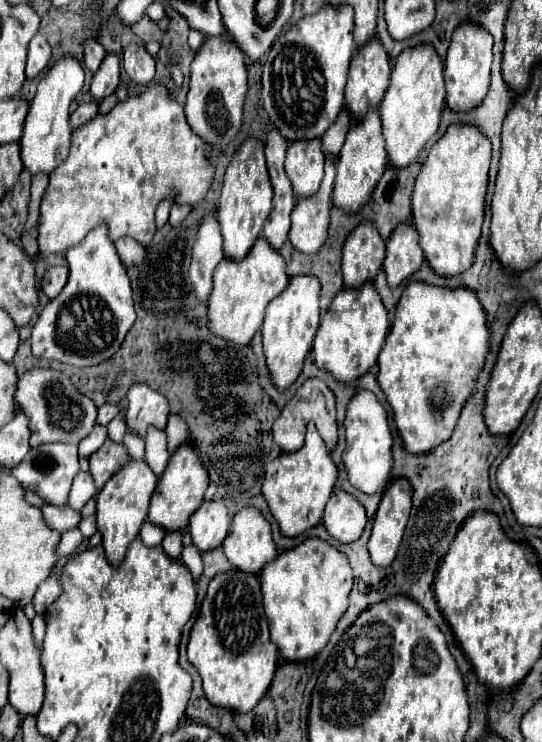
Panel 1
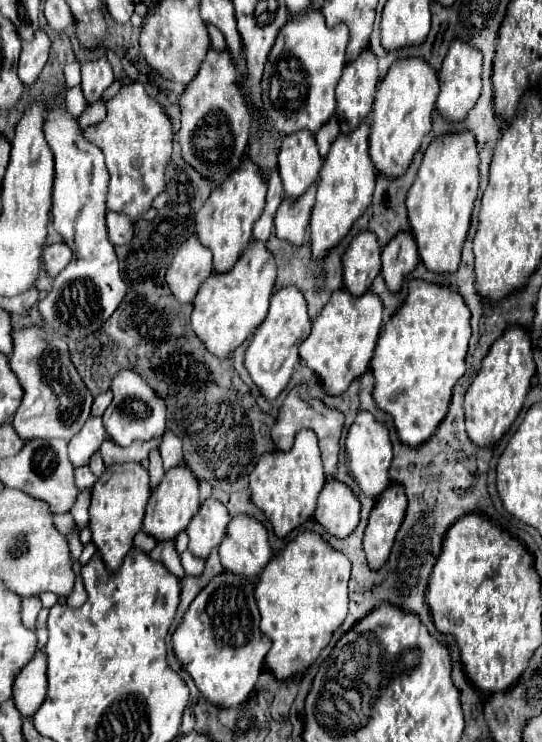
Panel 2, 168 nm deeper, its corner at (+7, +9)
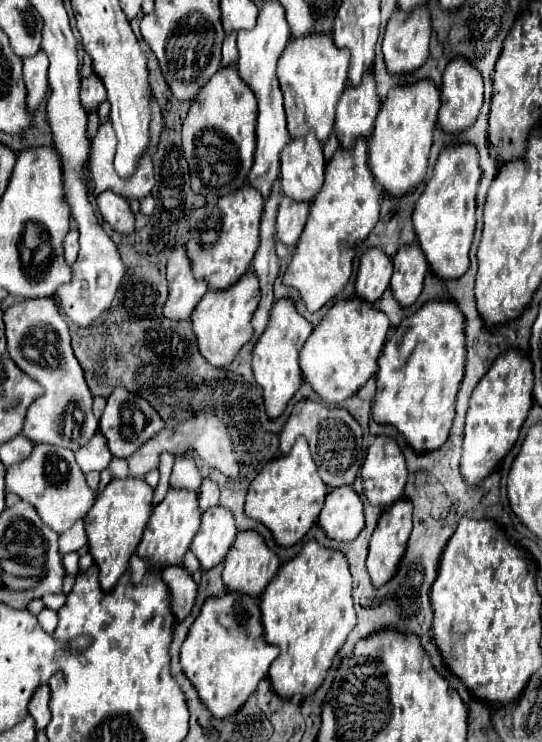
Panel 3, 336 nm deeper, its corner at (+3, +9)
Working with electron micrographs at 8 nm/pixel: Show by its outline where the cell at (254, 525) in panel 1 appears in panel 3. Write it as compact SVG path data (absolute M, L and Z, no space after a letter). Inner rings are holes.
M239 531L225 557L223 583L231 591L261 595L277 569L279 557L267 547L263 537L257 531Z

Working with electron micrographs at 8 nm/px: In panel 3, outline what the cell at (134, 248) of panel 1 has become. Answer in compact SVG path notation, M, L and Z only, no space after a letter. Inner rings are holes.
M105 191L97 197L97 205L99 205L99 211L101 211L103 219L111 225L113 231L117 231L121 235L133 233L135 217L131 213L129 203L123 197L119 197L111 191Z

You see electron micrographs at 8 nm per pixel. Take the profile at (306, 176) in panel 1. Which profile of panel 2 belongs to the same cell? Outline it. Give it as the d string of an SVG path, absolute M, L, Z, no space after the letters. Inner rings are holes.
M309 131L283 137L279 151L279 175L287 197L301 197L319 177L321 157Z

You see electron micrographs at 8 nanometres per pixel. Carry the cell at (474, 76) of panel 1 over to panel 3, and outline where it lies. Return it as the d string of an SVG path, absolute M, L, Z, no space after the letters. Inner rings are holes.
M455 57L443 73L441 109L437 123L447 133L459 133L473 125L483 105L483 79L469 61Z

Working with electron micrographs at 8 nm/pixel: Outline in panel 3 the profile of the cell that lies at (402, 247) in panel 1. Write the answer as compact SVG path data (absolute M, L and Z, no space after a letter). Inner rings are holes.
M405 245L393 257L393 277L391 291L399 305L407 307L415 303L421 293L423 277L427 271L427 259L419 245Z

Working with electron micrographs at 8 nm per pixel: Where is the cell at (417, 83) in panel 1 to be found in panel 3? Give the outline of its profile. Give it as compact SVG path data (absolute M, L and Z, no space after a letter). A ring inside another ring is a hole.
M429 79L411 85L397 85L389 91L369 137L369 167L377 183L389 195L405 195L417 187L427 173L429 149L433 143L433 129L437 125L441 93Z

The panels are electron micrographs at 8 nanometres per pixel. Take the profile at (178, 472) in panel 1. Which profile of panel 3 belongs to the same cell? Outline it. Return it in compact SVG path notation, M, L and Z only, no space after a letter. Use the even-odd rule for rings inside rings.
M171 487L165 499L153 509L151 519L145 527L143 539L137 547L137 553L143 557L149 557L149 561L157 567L165 565L181 565L185 551L189 549L193 537L197 535L201 527L201 509L197 501L197 493L189 489L175 489Z

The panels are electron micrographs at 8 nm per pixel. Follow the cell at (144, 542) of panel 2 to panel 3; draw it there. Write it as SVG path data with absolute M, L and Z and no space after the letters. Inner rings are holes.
M135 553L135 555L131 557L131 573L133 573L133 581L139 583L147 571L149 571L149 565L145 565L145 561L141 561L141 557L137 557L137 553Z

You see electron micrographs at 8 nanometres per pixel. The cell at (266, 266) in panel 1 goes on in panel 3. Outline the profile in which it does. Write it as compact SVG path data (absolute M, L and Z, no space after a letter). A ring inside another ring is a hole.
M251 269L249 273L245 273L245 277L241 277L241 281L237 281L237 285L231 285L231 289L221 289L221 291L209 289L203 295L203 299L199 301L199 305L191 315L191 327L195 331L201 355L213 367L227 367L237 357L241 347L253 339L251 321L259 305L259 299L261 299L259 281Z

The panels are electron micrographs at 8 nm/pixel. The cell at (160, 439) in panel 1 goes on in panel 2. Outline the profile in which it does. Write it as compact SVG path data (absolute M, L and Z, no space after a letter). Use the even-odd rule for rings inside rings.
M155 449L155 451L149 455L149 477L151 477L151 489L155 489L155 487L161 483L163 475L165 475L163 461L161 461L159 451Z

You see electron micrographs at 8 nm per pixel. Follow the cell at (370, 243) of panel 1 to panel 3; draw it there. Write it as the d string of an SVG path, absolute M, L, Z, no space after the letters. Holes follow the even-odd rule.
M369 247L359 259L359 269L355 277L357 297L375 303L381 297L381 293L389 287L391 273L391 257L385 255L379 247Z

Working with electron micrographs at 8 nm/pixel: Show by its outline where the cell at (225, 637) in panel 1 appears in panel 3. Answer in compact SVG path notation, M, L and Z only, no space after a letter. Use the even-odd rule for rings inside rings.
M225 591L225 595L209 597L203 603L181 645L181 669L213 717L223 719L247 701L257 689L257 683L267 677L267 669L277 655L279 649L263 637L257 597L241 591ZM223 629L227 633L223 633Z

